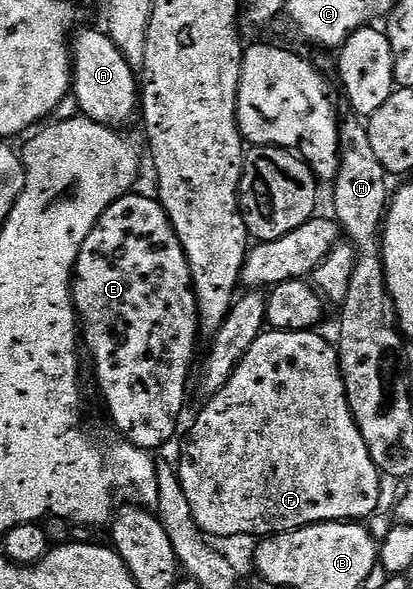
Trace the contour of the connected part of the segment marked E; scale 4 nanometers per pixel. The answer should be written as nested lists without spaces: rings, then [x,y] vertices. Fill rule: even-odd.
[[[131,194],[122,196],[96,222],[92,234],[84,238],[84,246],[80,246],[80,254],[76,258],[74,279],[72,281],[72,295],[74,310],[80,321],[80,336],[90,347],[90,356],[94,359],[94,372],[98,375],[98,388],[106,399],[106,408],[110,411],[110,420],[118,427],[118,432],[127,444],[134,444],[143,448],[145,452],[153,453],[165,446],[178,431],[178,415],[186,404],[186,379],[190,376],[190,363],[194,360],[194,343],[200,340],[200,325],[198,323],[198,303],[195,302],[194,288],[190,284],[190,271],[184,250],[180,246],[180,238],[176,238],[176,230],[168,218],[168,214],[153,195],[138,196]]]

